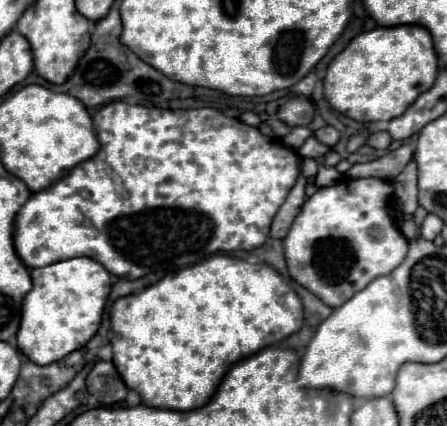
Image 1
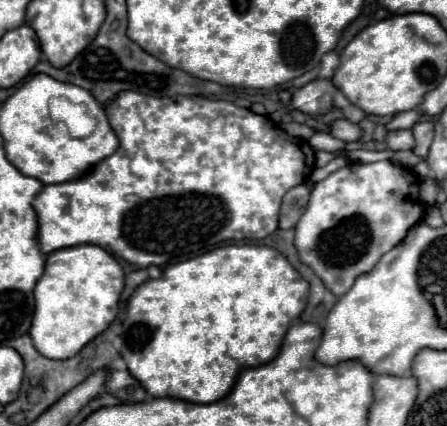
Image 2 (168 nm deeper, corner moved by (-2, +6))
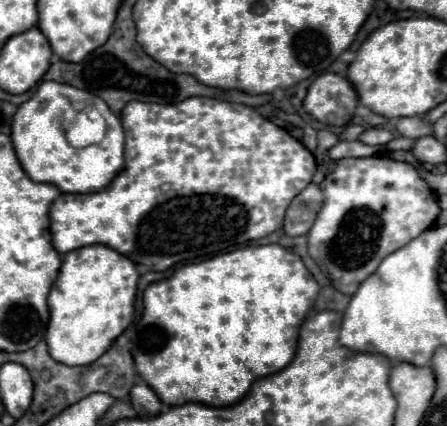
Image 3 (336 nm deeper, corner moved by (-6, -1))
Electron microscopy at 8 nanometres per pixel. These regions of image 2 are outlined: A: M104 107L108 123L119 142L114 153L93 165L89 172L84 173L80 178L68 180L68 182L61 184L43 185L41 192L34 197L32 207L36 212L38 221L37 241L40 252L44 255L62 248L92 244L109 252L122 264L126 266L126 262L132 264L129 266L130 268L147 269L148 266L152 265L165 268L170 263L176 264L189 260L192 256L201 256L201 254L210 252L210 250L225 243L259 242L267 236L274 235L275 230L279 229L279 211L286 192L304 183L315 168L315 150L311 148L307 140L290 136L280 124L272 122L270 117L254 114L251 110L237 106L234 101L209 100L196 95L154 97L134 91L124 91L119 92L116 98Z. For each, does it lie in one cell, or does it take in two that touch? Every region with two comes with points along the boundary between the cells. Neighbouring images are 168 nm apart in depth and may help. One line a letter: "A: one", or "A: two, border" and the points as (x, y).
A: one

